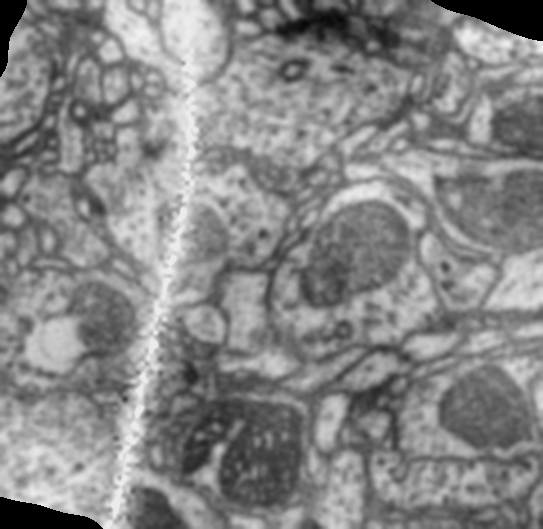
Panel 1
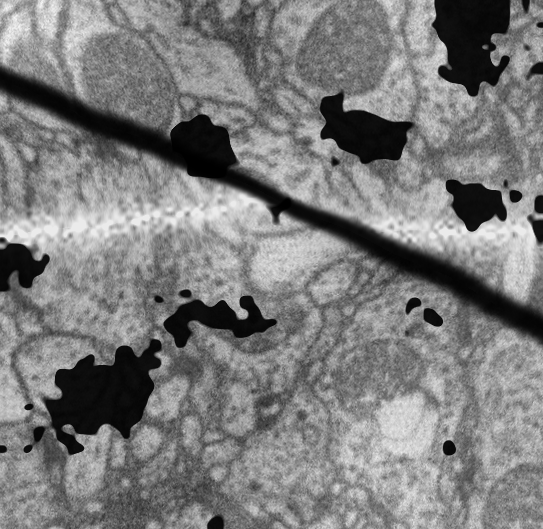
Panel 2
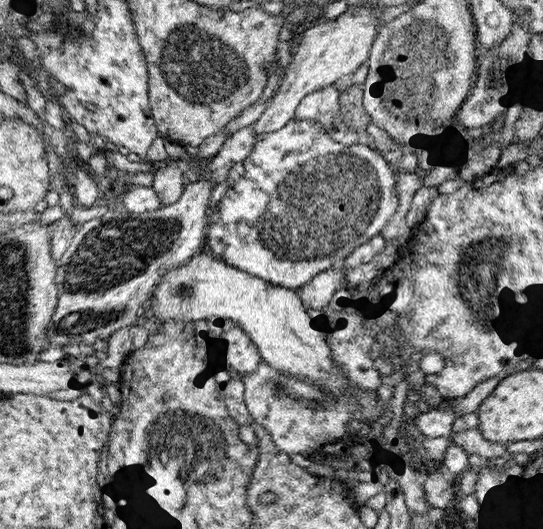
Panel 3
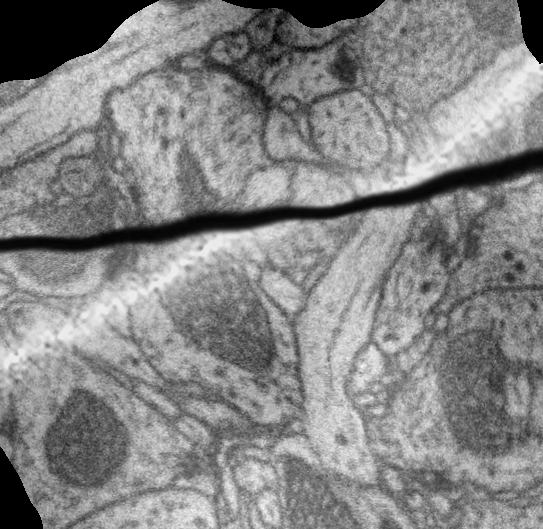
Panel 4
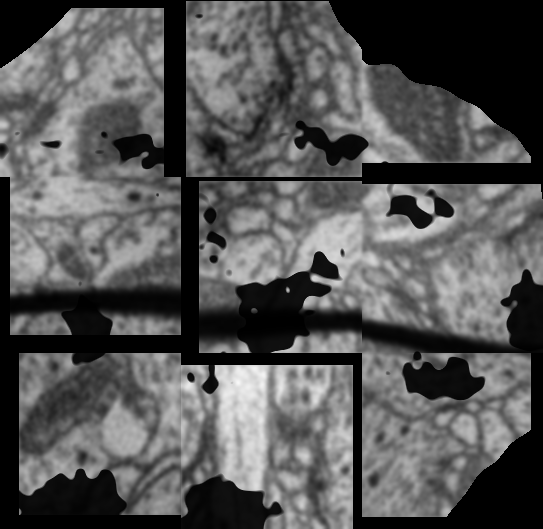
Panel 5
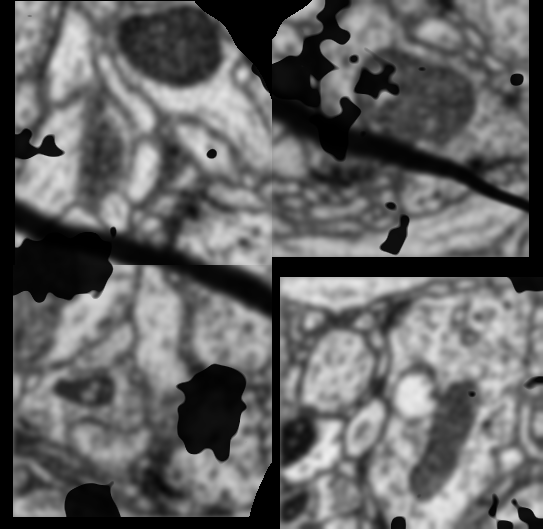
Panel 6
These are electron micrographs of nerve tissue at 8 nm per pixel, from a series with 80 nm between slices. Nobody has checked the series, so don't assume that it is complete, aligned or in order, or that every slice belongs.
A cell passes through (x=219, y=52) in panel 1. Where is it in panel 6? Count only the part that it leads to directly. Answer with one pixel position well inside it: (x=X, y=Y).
(x=339, y=370)

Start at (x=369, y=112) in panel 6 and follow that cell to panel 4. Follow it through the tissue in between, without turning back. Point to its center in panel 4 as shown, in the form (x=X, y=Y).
(x=512, y=377)

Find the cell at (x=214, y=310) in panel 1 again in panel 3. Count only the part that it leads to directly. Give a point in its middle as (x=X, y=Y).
(x=242, y=354)

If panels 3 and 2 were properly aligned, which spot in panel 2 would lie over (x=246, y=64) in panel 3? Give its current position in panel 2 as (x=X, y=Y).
(x=302, y=53)

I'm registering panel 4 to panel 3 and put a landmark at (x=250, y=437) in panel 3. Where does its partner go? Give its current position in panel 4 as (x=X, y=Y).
(x=441, y=314)

